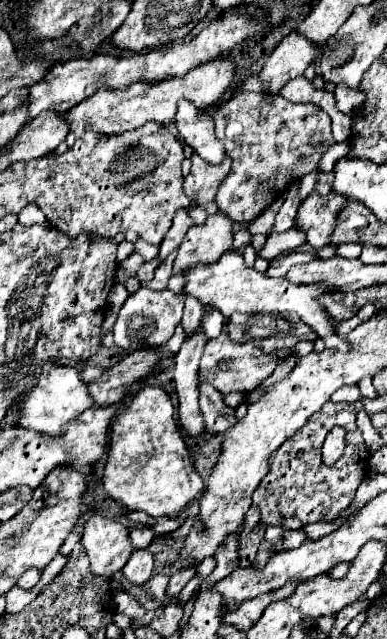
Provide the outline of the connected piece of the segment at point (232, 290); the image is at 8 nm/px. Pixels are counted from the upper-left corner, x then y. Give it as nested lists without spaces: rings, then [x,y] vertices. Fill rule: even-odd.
[[[229,251],[225,255],[221,255],[221,259],[217,263],[197,263],[195,267],[187,269],[183,273],[187,277],[185,283],[185,291],[191,293],[193,297],[197,297],[203,305],[213,305],[217,307],[225,317],[229,317],[231,313],[281,313],[281,315],[289,315],[295,313],[299,315],[299,319],[313,327],[313,331],[323,339],[327,349],[337,349],[337,351],[349,351],[349,343],[337,333],[333,317],[329,315],[327,309],[323,309],[319,305],[319,295],[323,293],[331,293],[331,295],[345,295],[343,291],[329,291],[329,287],[325,287],[325,283],[315,283],[315,285],[295,285],[289,283],[289,279],[281,277],[269,277],[267,273],[259,273],[251,267],[245,265],[241,253],[237,251]]]

